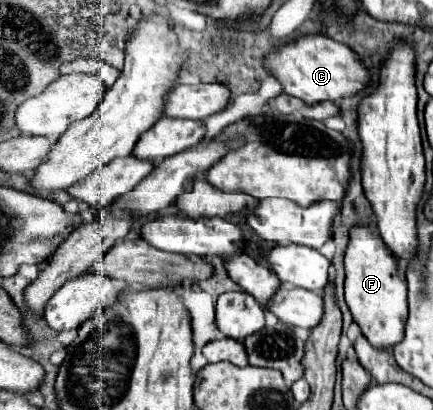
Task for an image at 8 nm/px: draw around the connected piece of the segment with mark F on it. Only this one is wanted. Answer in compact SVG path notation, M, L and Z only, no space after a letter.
M353 228L351 240L345 252L345 300L353 322L359 324L363 336L373 348L391 350L405 336L407 320L407 282L399 272L395 256L379 240L373 228Z

